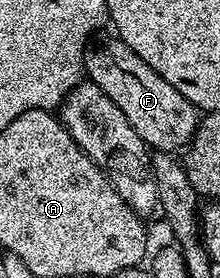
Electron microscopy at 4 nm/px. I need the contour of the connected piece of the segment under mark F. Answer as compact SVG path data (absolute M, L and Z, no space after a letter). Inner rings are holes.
M118 38L112 40L97 39L84 50L84 70L87 79L96 84L122 114L126 114L126 122L138 130L149 149L157 152L179 153L192 143L192 135L200 122L201 113L166 78L162 78L130 46L126 46Z

